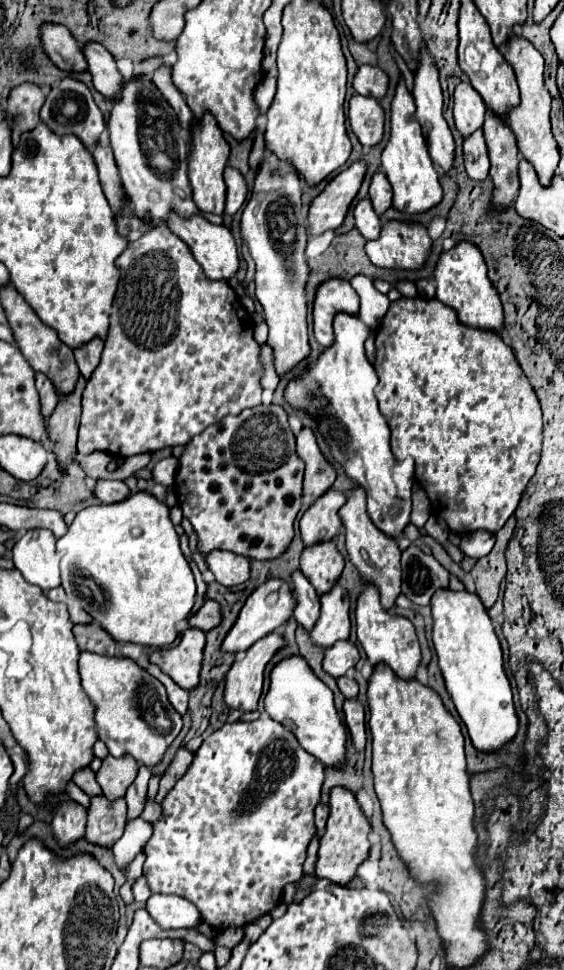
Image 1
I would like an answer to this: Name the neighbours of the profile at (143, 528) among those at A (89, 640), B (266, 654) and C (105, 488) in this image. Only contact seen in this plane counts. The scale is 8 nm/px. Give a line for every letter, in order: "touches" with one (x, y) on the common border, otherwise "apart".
A: touches (105, 631)
B: apart
C: touches (117, 502)

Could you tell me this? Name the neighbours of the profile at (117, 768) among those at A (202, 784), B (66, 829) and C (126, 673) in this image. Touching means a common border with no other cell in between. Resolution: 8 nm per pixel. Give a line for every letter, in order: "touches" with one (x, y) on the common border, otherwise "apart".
A: apart
B: apart
C: touches (125, 755)

